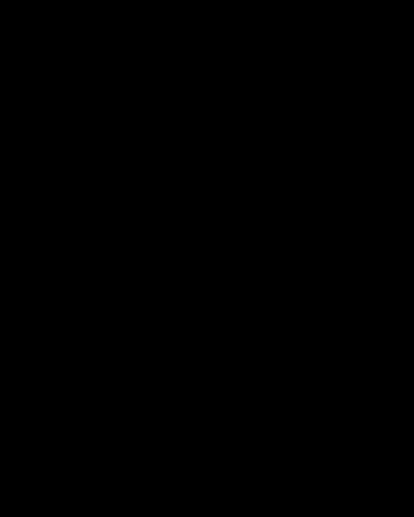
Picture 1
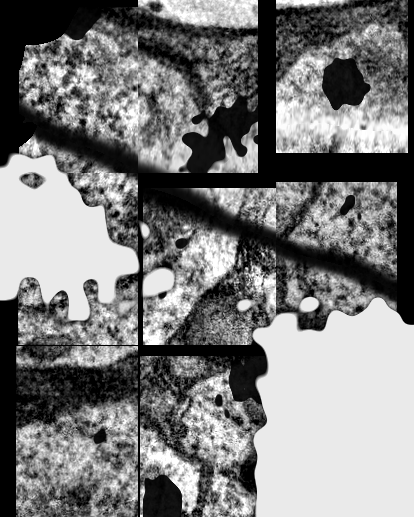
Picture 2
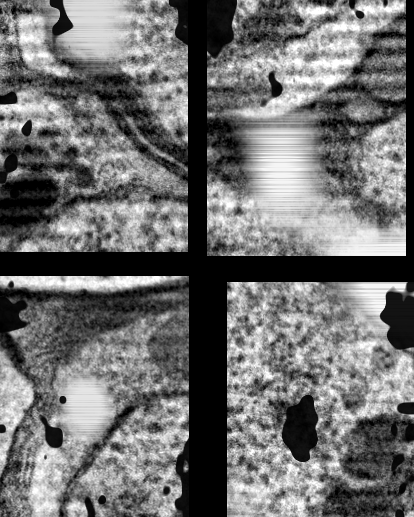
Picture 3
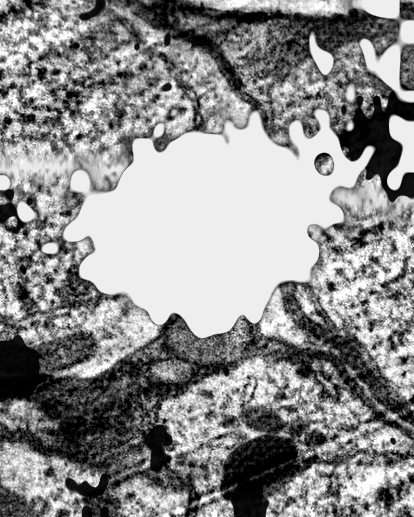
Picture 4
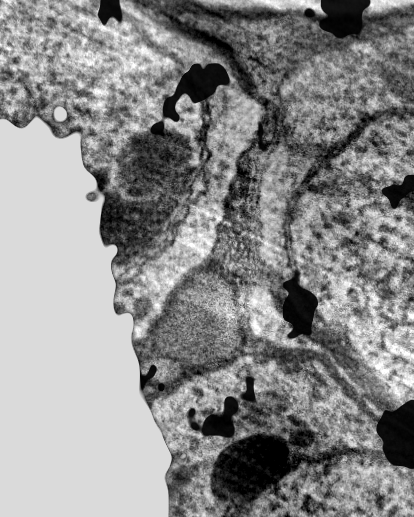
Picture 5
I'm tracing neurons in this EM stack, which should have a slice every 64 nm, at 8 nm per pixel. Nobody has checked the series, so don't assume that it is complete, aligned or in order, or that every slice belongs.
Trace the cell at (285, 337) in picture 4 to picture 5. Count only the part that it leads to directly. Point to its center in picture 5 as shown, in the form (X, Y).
(266, 322)

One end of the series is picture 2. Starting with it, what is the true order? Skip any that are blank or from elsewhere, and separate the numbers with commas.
2, 3, 4, 5

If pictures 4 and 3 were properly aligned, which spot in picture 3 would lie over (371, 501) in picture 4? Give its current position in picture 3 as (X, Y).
(136, 235)

